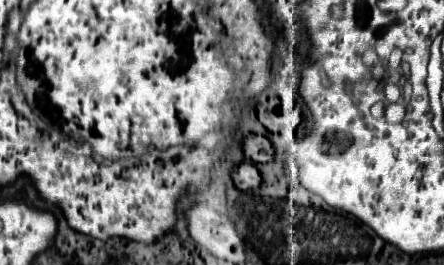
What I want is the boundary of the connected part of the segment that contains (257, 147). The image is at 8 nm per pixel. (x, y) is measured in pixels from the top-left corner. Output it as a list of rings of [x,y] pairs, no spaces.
[[[248,134],[242,146],[245,157],[253,163],[270,162],[274,155],[274,148],[270,141],[261,135]]]

